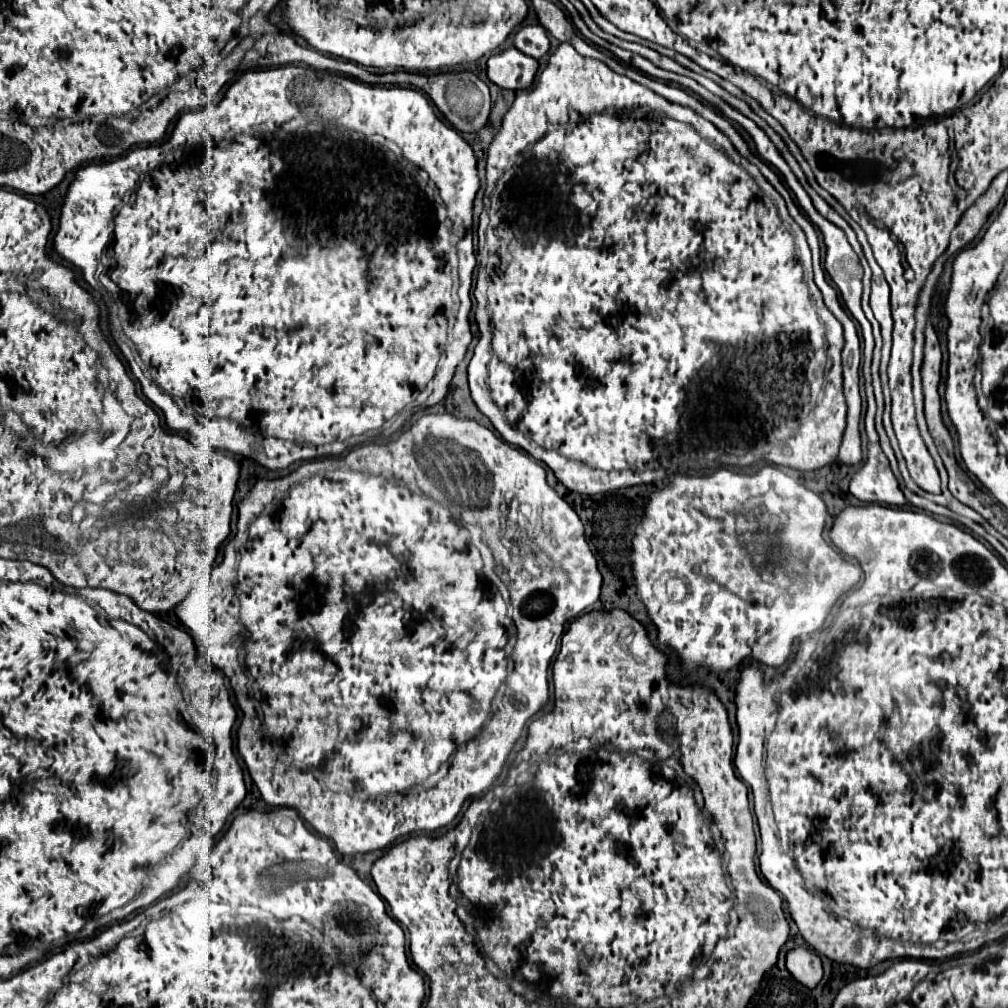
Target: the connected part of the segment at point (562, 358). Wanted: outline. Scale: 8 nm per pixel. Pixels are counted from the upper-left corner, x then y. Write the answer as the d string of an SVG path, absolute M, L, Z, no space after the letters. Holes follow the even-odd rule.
M561 43L549 55L549 63L541 71L535 87L527 89L525 93L519 93L511 109L505 113L503 123L489 145L485 171L489 203L484 203L484 209L489 208L489 225L497 235L499 247L495 251L487 251L487 257L479 261L487 269L487 309L491 309L491 325L486 313L475 314L481 336L474 349L473 359L469 363L469 389L479 411L491 421L503 439L507 439L511 445L521 447L535 459L539 459L539 449L555 449L557 453L547 451L547 455L543 455L543 463L553 469L557 479L569 491L581 495L601 495L621 487L633 487L639 483L663 479L667 477L669 469L671 473L685 471L685 467L681 465L685 459L693 461L693 471L717 469L725 465L743 467L755 461L787 465L799 471L815 471L829 465L837 457L841 437L845 431L847 413L841 387L843 379L839 355L843 349L843 327L825 307L822 294L814 282L812 254L806 235L790 216L785 200L767 179L759 174L759 169L755 165L751 165L735 151L731 141L713 123L699 117L689 107L675 105L659 97L651 89L631 81L629 77L611 71L603 61L579 55L569 43ZM791 231L797 231L797 237L803 237L805 243L797 241L795 233Z

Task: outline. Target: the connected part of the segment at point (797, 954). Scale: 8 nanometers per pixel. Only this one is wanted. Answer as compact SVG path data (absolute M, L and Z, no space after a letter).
M797 945L787 951L787 969L799 983L803 983L809 989L813 989L823 977L819 955L803 945Z

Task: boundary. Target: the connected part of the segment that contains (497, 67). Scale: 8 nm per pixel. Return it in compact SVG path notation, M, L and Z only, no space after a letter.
M509 47L495 53L487 61L487 77L503 89L527 89L537 73L537 59L523 55L519 49Z

